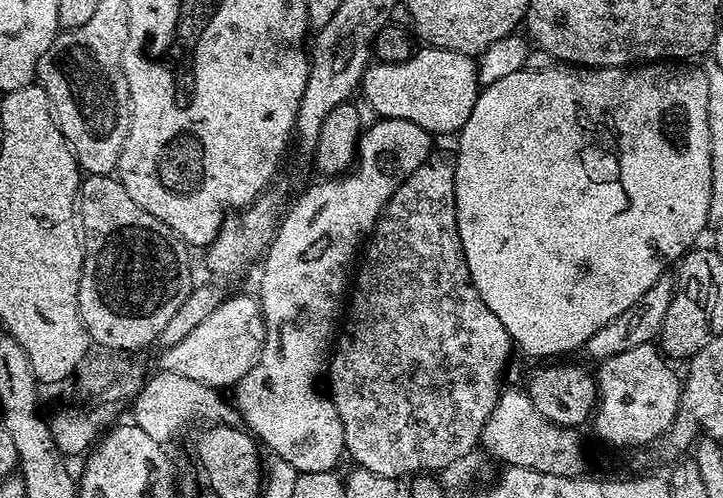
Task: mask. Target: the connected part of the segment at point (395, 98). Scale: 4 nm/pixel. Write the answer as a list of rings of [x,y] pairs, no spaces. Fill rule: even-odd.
[[[431,46],[417,47],[412,56],[405,60],[369,63],[368,69],[364,71],[362,85],[362,96],[364,92],[365,102],[377,112],[377,117],[385,120],[402,118],[406,122],[414,122],[414,126],[422,126],[422,130],[437,137],[448,136],[451,132],[452,135],[460,133],[462,126],[466,126],[466,118],[470,118],[474,102],[479,98],[481,91],[480,70],[473,57]]]

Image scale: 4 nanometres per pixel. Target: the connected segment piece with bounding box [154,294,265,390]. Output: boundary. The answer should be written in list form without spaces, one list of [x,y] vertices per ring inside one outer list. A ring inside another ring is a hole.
[[[240,294],[230,299],[227,297],[190,334],[186,334],[180,342],[165,347],[164,352],[159,356],[154,366],[157,371],[185,375],[186,378],[210,385],[217,390],[223,389],[222,386],[230,388],[240,381],[256,364],[264,340],[265,322],[264,316],[261,314],[259,301],[253,295],[250,297]]]

